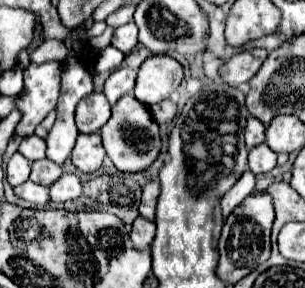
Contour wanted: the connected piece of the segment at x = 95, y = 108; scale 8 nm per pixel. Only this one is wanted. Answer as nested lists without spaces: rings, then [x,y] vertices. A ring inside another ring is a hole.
[[[93,92],[87,98],[83,98],[77,104],[77,112],[75,112],[77,128],[81,134],[99,132],[101,126],[109,120],[109,116],[111,116],[111,106],[105,94],[99,94],[99,92]]]

